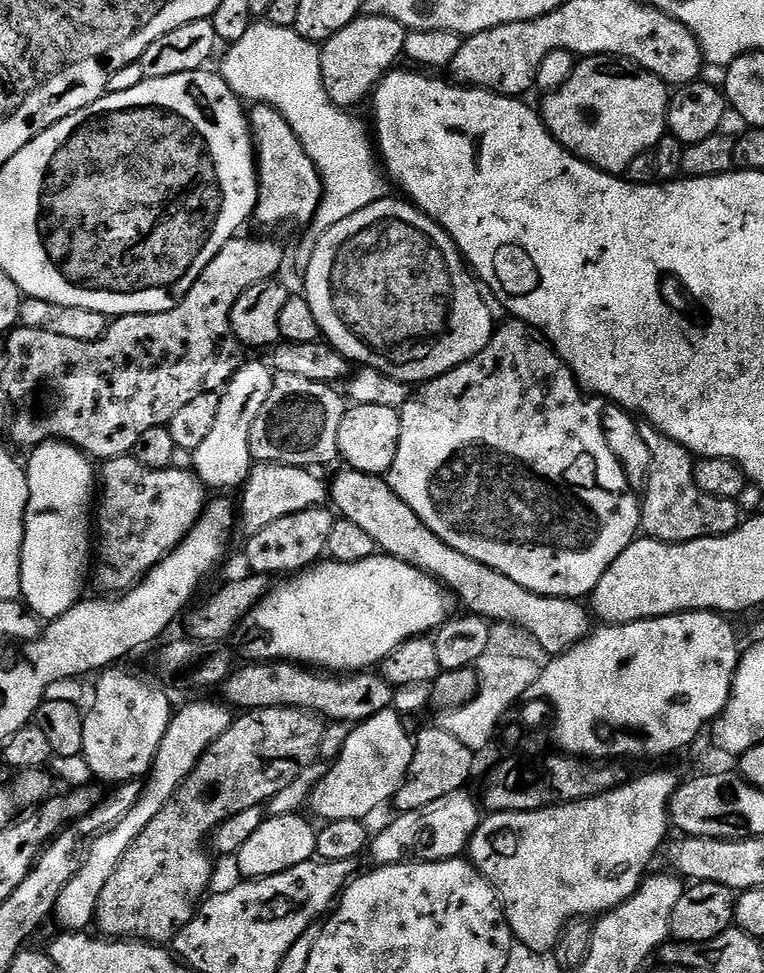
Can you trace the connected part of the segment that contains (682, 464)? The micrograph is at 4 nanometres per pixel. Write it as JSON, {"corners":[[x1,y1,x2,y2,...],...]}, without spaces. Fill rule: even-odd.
{"corners":[[641,423,640,429,646,446,650,446,650,474,642,489,640,526,651,539,667,544,688,544,711,536,728,536,740,527,742,509,737,501,714,498,698,490,698,482,694,482,696,460,692,453,652,424]]}

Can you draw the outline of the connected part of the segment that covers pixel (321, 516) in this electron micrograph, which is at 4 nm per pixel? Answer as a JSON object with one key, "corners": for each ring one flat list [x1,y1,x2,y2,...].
{"corners":[[321,506,278,518,278,522,270,522,270,526,258,530,258,534,247,537,248,564,252,567,249,569,257,576,276,578,281,574,299,574,305,568,311,568,327,553,330,530,336,519,327,507]]}

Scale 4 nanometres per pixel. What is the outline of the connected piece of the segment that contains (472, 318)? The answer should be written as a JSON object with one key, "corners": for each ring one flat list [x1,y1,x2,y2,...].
{"corners":[[392,199,379,200,366,206,366,210,358,210,358,214,350,214,350,218,342,218,342,222,330,226,330,230,326,230,326,234,320,236,314,246,314,254,310,258,308,267,302,272,304,276,302,296,309,302,323,339,341,352,349,362,356,366,373,368,390,378,398,378,403,384,419,386,427,381,437,380,442,374,474,359,492,340,494,323,492,324,492,312,488,309,487,302,484,301,485,293,477,277,470,271,464,257,460,255,456,244,444,228,435,224,421,208,416,207,407,199]]}

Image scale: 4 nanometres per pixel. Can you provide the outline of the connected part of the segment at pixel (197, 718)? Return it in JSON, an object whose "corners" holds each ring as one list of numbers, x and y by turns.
{"corners":[[196,698,193,704,188,704,184,709,177,711,173,715,171,722,168,724,166,734,158,746,158,754,152,757,152,767,146,776,146,783,141,790,141,796,134,806,117,824,102,831,91,842,92,849,87,849,83,857,80,869,70,878,70,882,62,890,60,897,57,898,54,920,61,925,61,929,70,932,84,932,87,924,91,925,96,919,96,907,98,898,102,894,102,889,106,887,106,882,110,882,110,874,122,862,122,854,130,850,130,846,154,822,154,818,174,798,178,786,182,786,184,779,194,770,194,766,206,754,206,750,226,730,232,725,234,719,233,711,226,706,224,708,216,706,212,702]]}

